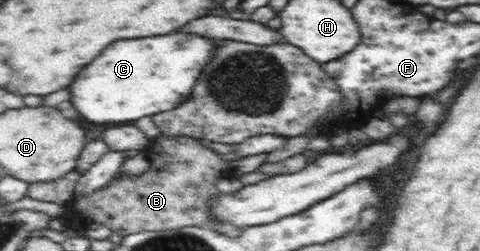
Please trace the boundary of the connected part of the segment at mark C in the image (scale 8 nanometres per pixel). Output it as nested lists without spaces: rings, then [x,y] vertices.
[[[174,31],[162,37],[116,41],[74,77],[74,85],[66,87],[70,92],[70,109],[76,111],[69,113],[88,123],[104,125],[136,122],[141,117],[167,112],[189,97],[201,67],[210,61],[210,53],[212,43],[201,34]]]

